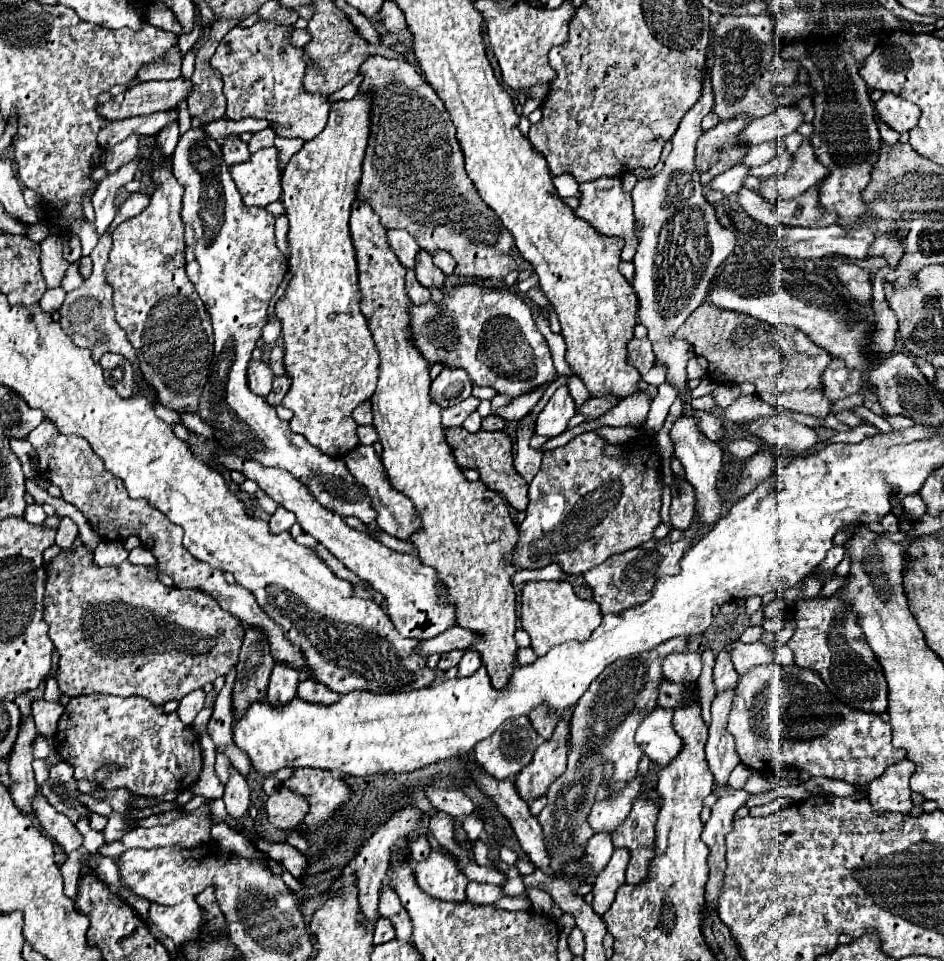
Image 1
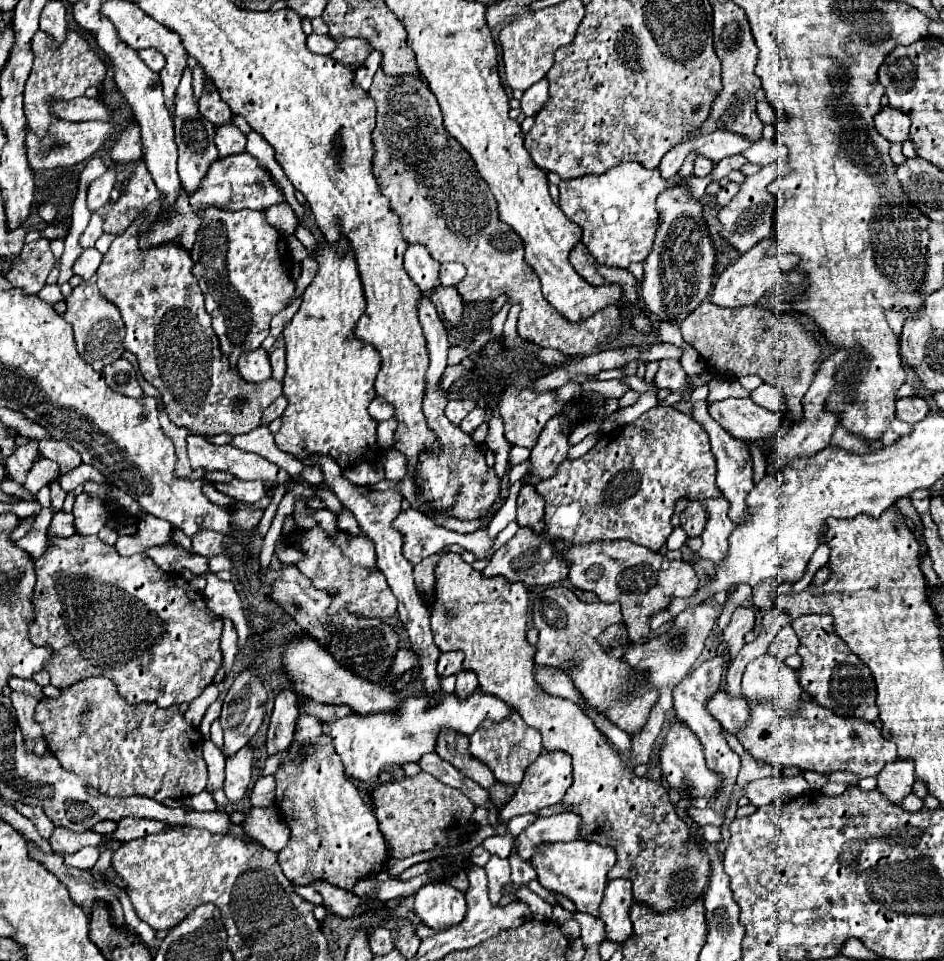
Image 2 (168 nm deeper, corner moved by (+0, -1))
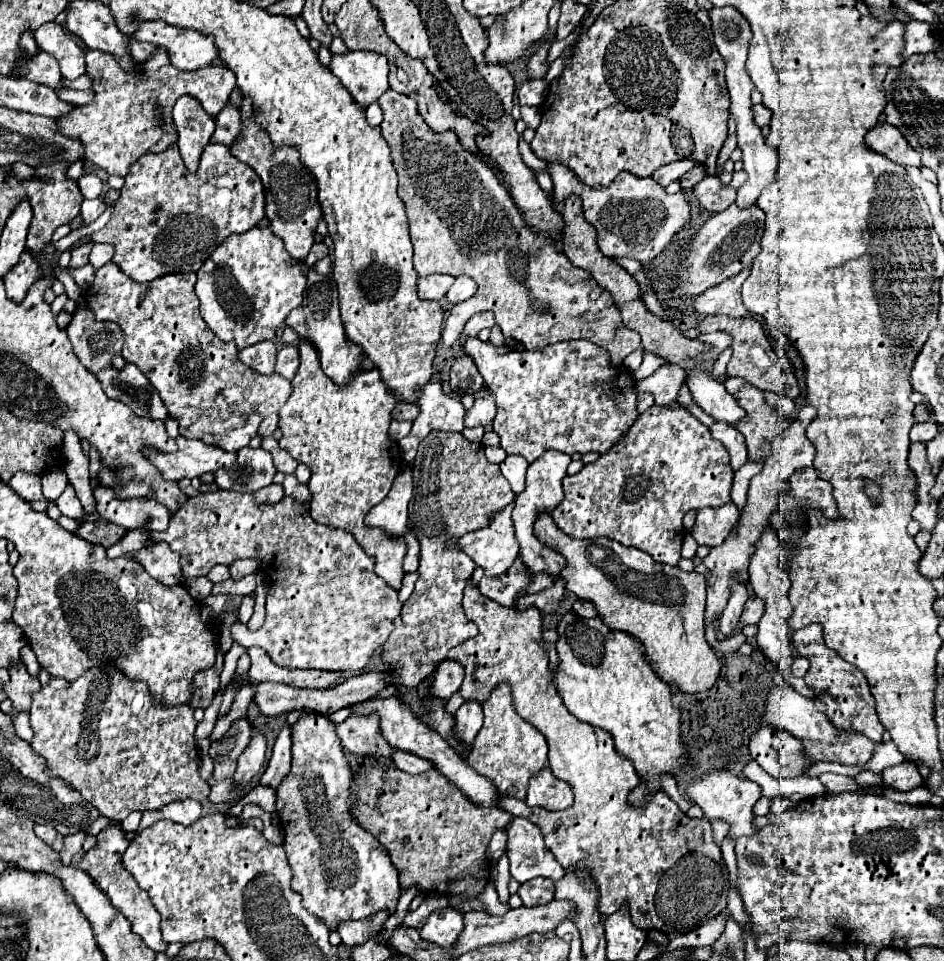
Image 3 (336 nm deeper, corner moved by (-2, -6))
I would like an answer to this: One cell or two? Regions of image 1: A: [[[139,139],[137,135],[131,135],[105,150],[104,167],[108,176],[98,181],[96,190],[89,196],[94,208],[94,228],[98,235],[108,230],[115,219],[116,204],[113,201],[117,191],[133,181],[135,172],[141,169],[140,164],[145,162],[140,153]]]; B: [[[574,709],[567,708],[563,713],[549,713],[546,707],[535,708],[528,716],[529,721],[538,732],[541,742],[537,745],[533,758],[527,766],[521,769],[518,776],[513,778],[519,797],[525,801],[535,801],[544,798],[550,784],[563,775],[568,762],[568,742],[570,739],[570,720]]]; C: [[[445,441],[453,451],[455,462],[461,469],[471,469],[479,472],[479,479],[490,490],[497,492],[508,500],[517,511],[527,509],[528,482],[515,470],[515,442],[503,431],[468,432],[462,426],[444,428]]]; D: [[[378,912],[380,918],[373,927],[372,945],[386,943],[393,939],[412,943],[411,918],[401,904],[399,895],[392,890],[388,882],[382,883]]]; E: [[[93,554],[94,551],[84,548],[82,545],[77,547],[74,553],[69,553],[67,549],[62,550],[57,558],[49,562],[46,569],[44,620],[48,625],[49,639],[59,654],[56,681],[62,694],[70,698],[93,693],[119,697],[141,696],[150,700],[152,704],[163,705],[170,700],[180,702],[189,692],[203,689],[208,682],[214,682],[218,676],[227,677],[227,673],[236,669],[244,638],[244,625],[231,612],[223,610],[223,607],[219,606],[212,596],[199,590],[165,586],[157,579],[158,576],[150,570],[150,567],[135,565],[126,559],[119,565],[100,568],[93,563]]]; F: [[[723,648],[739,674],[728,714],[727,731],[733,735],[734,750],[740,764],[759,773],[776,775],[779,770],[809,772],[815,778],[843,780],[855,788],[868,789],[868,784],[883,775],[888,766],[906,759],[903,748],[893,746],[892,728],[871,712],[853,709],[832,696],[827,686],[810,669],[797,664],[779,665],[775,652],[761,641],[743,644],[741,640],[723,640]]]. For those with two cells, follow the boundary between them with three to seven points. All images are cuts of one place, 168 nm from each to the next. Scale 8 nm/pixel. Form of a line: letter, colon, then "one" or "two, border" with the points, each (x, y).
A: two, border (139, 152), (117, 170), (108, 173)
B: two, border (560, 713), (550, 736), (541, 740)
C: one
D: two, border (380, 916), (383, 915), (391, 922), (396, 938)
E: one
F: two, border (776, 663), (758, 664), (739, 675)

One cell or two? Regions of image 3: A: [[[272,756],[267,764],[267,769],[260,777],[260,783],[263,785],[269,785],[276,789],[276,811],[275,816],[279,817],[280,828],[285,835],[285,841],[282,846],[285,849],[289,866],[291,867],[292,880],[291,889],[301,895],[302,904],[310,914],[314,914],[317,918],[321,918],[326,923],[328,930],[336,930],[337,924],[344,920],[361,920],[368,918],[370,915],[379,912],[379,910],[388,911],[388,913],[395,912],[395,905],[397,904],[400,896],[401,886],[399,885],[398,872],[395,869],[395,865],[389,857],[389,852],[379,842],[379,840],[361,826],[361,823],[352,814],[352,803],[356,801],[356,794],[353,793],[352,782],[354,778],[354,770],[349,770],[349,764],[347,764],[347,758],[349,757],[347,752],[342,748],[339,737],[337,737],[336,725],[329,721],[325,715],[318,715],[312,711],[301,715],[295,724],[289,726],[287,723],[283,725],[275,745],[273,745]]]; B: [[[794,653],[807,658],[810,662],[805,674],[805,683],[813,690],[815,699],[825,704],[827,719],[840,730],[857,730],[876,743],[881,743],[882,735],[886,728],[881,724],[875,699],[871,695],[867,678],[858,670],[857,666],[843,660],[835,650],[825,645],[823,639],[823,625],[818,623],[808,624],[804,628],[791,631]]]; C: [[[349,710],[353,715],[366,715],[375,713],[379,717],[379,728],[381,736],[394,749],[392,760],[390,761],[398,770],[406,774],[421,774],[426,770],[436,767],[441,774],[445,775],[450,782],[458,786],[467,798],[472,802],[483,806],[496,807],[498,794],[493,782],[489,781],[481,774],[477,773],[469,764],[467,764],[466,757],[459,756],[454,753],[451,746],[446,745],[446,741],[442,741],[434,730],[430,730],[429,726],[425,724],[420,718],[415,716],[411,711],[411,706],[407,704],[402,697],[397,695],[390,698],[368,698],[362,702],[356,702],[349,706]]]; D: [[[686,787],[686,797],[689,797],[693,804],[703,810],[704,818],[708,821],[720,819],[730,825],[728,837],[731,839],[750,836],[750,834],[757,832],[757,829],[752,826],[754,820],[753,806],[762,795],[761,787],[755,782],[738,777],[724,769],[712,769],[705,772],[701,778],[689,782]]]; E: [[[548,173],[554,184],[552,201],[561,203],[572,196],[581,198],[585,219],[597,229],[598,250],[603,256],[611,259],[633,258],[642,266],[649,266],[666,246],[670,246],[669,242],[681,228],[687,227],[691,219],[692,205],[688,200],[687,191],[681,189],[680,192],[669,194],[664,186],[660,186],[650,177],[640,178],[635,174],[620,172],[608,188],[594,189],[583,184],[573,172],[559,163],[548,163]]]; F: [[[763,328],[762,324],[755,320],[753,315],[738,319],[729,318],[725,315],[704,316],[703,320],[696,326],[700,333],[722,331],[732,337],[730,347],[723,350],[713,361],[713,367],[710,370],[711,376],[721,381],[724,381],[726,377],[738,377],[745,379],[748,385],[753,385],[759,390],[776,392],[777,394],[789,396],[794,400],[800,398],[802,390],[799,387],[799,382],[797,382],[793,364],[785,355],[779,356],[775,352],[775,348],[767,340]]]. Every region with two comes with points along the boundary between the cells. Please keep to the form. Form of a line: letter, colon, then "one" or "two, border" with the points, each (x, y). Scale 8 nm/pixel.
A: two, border (290, 726), (290, 768), (280, 780), (276, 789)
B: one
C: two, border (394, 749), (410, 751), (428, 759), (434, 766)
D: one
E: one
F: two, border (730, 347), (731, 355), (725, 367), (726, 376)

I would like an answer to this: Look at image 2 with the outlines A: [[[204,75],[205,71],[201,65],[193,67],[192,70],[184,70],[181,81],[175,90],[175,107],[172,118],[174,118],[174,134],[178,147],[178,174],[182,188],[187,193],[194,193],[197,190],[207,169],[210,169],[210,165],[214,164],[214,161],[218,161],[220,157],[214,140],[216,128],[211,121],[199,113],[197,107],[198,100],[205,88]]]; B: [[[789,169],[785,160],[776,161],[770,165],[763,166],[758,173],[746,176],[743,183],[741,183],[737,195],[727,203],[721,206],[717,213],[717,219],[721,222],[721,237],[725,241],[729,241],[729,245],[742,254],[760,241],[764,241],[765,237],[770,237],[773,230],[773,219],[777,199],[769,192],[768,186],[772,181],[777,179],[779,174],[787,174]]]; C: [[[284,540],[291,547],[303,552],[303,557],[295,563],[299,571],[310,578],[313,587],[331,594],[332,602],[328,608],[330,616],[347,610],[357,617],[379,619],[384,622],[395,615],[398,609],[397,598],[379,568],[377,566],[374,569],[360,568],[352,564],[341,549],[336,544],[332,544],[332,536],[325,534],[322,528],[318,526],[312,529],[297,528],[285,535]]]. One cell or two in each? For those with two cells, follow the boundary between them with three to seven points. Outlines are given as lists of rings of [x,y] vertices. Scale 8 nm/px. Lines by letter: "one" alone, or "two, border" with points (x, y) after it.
A: two, border (191, 70), (192, 94), (197, 102)
B: one
C: one

